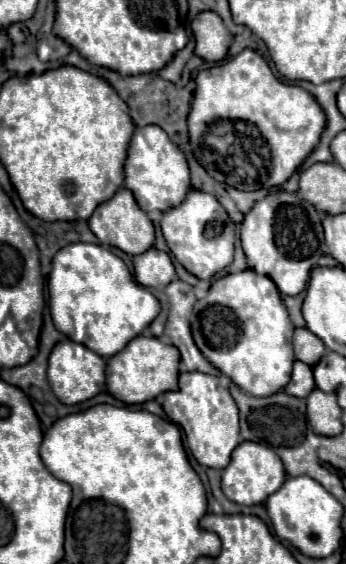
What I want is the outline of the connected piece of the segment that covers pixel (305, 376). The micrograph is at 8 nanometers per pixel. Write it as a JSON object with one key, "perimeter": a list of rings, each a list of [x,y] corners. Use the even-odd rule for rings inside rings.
{"perimeter":[[[294,362],[294,370],[292,370],[292,380],[288,382],[288,386],[284,388],[286,394],[290,396],[298,396],[298,398],[306,398],[312,390],[316,388],[314,384],[314,376],[312,376],[312,368],[308,364],[300,364]]]}

